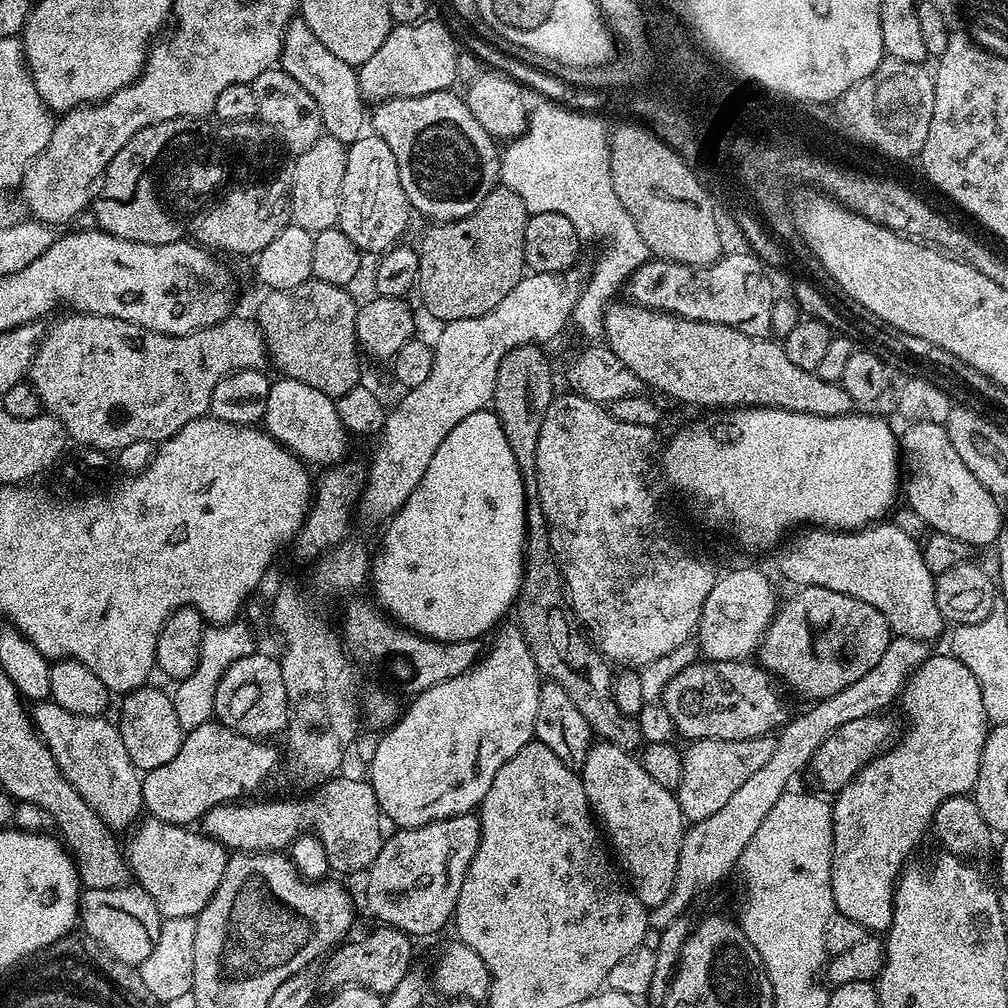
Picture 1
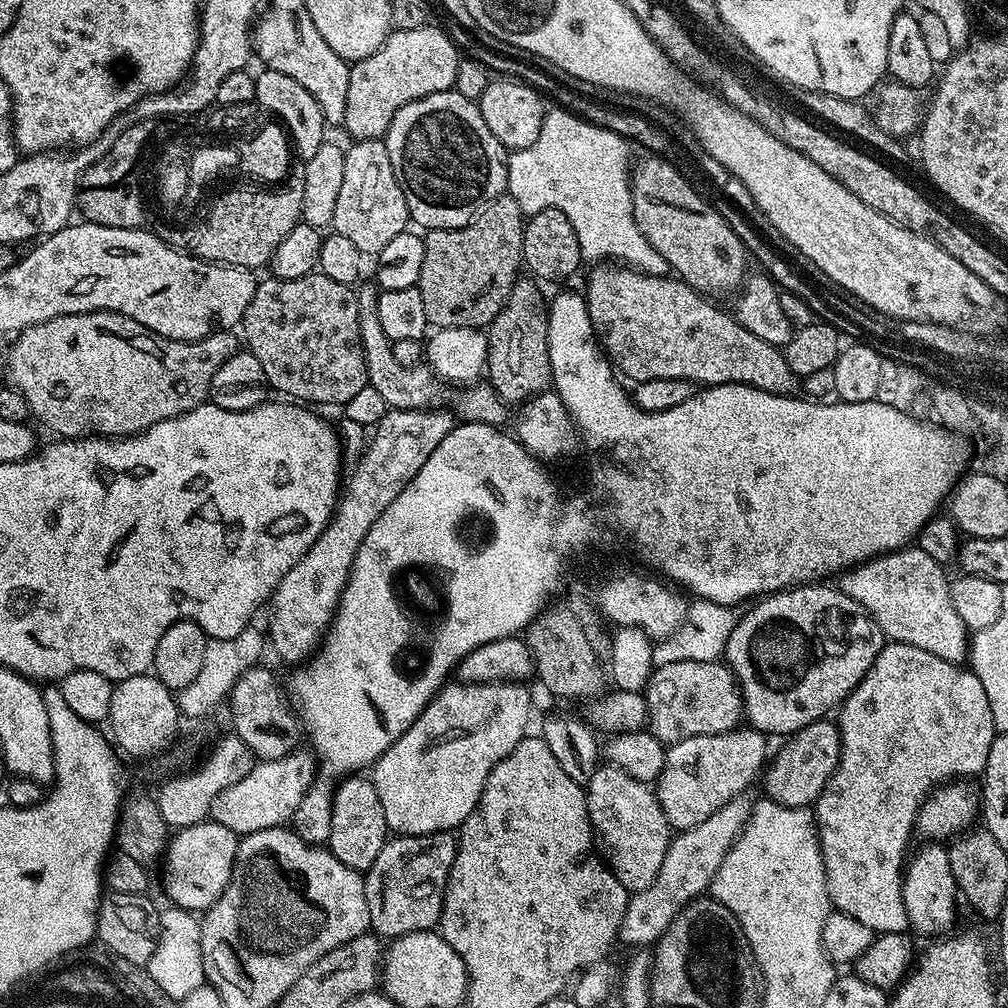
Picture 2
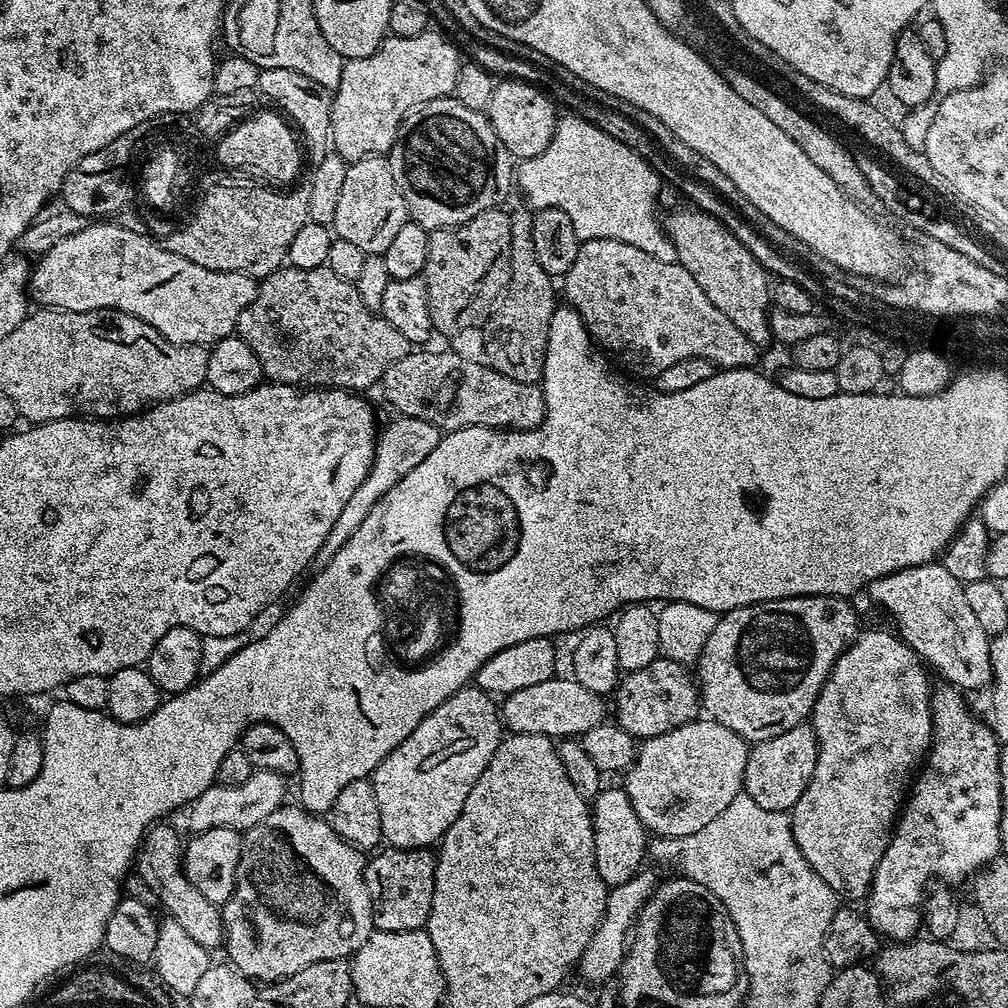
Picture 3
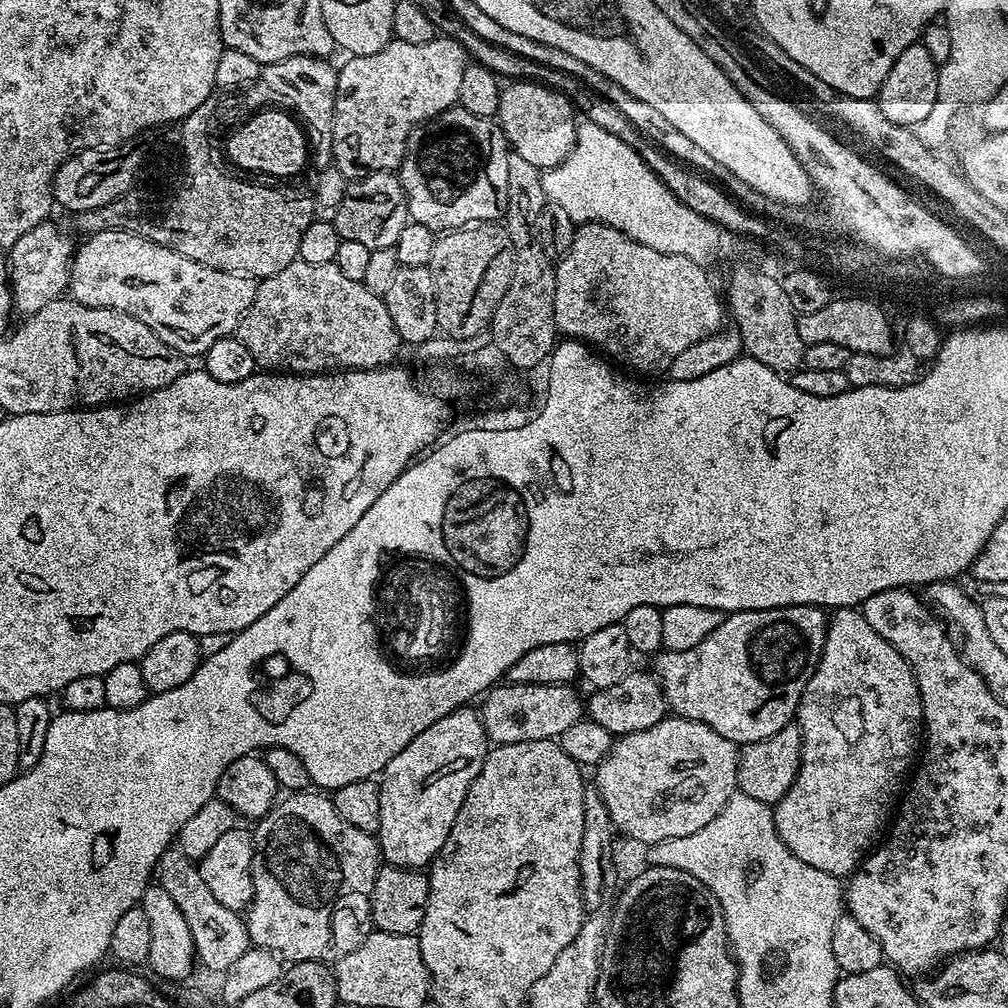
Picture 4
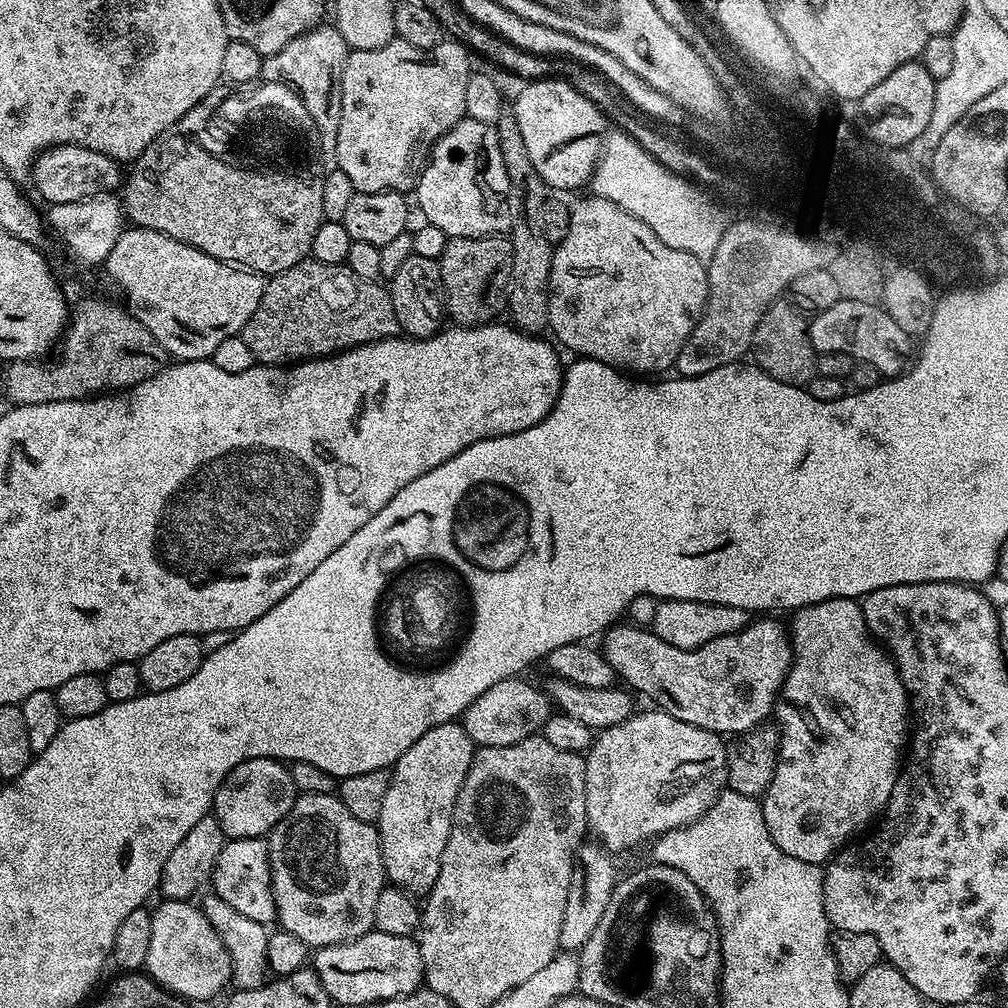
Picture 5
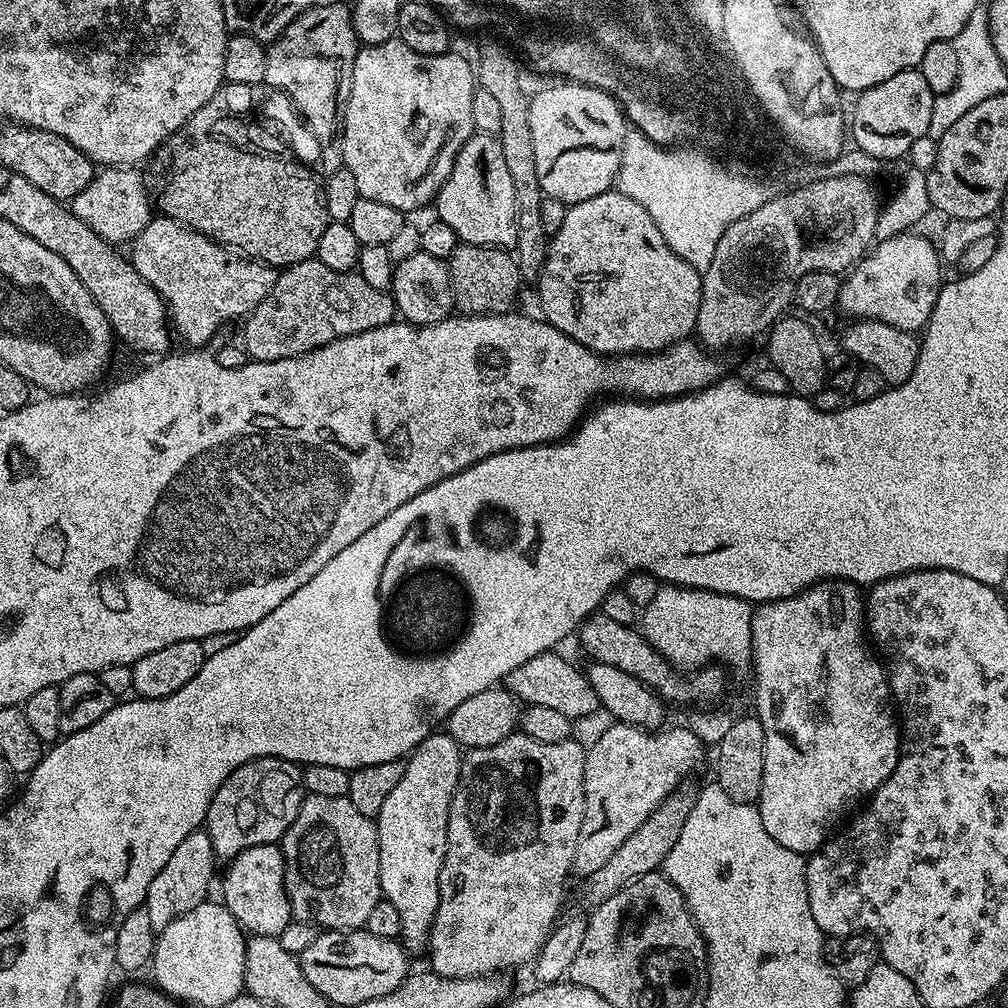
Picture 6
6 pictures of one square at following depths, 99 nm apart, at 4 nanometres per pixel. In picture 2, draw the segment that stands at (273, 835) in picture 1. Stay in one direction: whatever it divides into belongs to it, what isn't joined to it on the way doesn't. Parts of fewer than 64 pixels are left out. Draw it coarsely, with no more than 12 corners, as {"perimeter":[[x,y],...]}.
{"perimeter":[[352,774],[332,795],[329,851],[367,871],[390,832],[379,789]]}

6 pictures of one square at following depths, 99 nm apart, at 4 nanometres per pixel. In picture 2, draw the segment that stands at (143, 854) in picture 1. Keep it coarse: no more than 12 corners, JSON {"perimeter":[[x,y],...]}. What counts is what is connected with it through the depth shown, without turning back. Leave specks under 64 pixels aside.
{"perimeter":[[210,818],[179,829],[164,892],[193,914],[226,890],[234,830]]}

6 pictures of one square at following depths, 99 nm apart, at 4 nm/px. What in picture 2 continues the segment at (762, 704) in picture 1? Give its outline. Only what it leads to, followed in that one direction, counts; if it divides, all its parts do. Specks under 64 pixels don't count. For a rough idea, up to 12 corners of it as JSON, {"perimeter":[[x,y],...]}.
{"perimeter":[[724,662],[653,667],[647,727],[666,746],[744,716]]}

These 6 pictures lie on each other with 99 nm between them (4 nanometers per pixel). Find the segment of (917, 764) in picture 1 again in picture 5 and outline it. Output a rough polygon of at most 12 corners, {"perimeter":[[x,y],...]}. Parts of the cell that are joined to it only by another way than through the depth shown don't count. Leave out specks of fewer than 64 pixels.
{"perimeter":[[863,607],[795,609],[766,830],[824,866],[910,740]]}

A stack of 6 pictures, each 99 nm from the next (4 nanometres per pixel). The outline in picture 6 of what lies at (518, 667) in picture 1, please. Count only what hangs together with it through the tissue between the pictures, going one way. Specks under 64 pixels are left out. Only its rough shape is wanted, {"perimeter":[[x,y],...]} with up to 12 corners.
{"perimeter":[[428,736],[374,817],[380,891],[423,949],[464,761]]}

